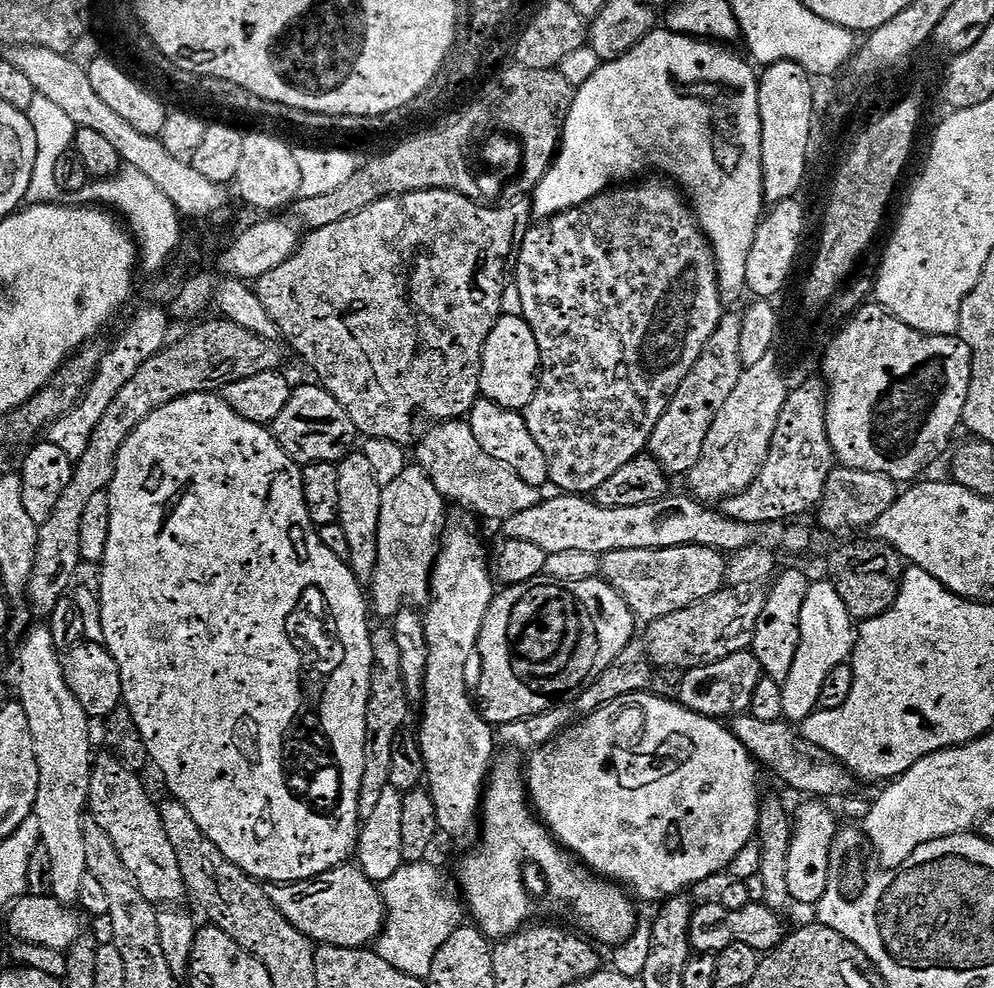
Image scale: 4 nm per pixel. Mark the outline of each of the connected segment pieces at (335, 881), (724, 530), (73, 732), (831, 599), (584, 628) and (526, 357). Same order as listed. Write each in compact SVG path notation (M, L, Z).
M341 866L331 868L319 878L310 880L298 880L295 884L281 884L271 889L270 895L274 906L291 922L297 930L304 933L309 940L319 942L324 946L335 946L337 948L358 948L363 949L371 945L376 937L380 935L386 913L384 901L377 885L366 879L359 867Z
M552 494L549 498L541 499L539 504L530 506L530 510L522 510L522 514L514 514L511 518L503 521L502 528L504 528L504 536L509 540L521 540L522 542L534 542L534 546L542 546L542 550L549 554L562 554L562 550L586 550L590 554L600 556L605 552L613 552L614 550L642 550L643 548L673 548L674 546L706 546L707 548L713 548L719 552L725 554L731 554L742 550L746 546L754 546L755 544L761 544L763 548L779 549L781 553L789 552L792 556L800 556L803 552L808 552L812 548L812 532L804 525L804 522L792 522L792 523L778 523L778 524L751 524L750 522L738 522L737 520L730 519L729 516L724 515L723 511L714 509L715 507L709 506L707 503L701 502L691 495L685 494L685 496L675 496L675 494L669 494L661 498L661 500L655 500L654 502L646 502L642 506L618 506L617 508L603 508L596 504L595 499L589 498L584 494Z
M40 622L37 628L32 628L24 636L24 645L21 646L20 652L18 648L18 660L20 656L20 681L17 682L16 688L20 691L18 703L22 706L22 710L26 710L26 719L30 721L30 734L34 738L34 754L38 762L38 798L36 799L36 810L34 813L34 822L40 831L40 842L46 850L46 854L50 854L50 870L52 871L52 891L51 895L61 900L63 904L72 906L77 903L79 898L79 887L82 878L87 873L86 866L86 838L84 837L84 826L86 823L86 809L88 807L88 791L90 790L90 778L94 767L94 751L92 752L92 732L88 729L90 725L90 717L86 714L86 710L82 710L82 706L78 702L78 698L70 690L70 686L64 677L64 665L62 663L62 654L54 646L54 638L50 634L47 623Z
M823 579L817 584L816 581L809 583L806 590L806 602L802 602L798 654L794 654L794 666L782 684L783 719L789 722L803 722L818 708L820 689L812 686L809 692L804 692L804 676L823 678L830 668L849 663L852 649L856 646L858 628L850 610L846 610L846 602L842 602L842 594L838 594L831 579Z
M541 578L539 580L531 580L525 584L509 584L500 591L497 591L492 597L492 605L482 622L480 640L476 644L478 660L480 656L480 696L478 692L478 707L480 715L493 726L512 724L516 720L524 720L528 716L537 716L543 712L549 712L551 708L557 706L571 705L577 695L586 691L609 668L614 662L614 658L618 658L618 654L622 654L622 650L626 650L628 643L637 635L636 624L638 625L638 617L632 613L630 606L603 578L583 580L582 582L562 582L561 580L553 580L551 578Z
M501 315L486 338L480 363L480 396L503 408L523 410L534 398L539 374L540 351L534 330L523 315Z

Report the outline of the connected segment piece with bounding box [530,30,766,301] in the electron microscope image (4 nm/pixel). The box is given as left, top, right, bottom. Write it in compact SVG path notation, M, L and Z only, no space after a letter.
M654 30L641 44L617 60L601 63L590 82L575 89L572 109L564 120L559 152L552 161L551 170L530 197L531 215L536 218L557 216L608 191L619 181L616 180L619 176L632 176L643 168L653 168L656 171L653 173L671 178L686 197L700 231L716 253L721 297L731 301L745 295L748 287L746 258L750 258L754 234L766 211L762 122L758 106L760 81L757 69L743 55L740 57L728 48L731 47L717 46L695 36Z

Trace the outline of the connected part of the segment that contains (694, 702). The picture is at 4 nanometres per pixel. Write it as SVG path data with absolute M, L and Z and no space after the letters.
M751 650L730 654L713 664L687 669L681 675L684 677L680 680L678 700L694 714L724 722L733 716L743 716L747 713L750 698L754 698L754 686L758 686L761 675L760 663Z

